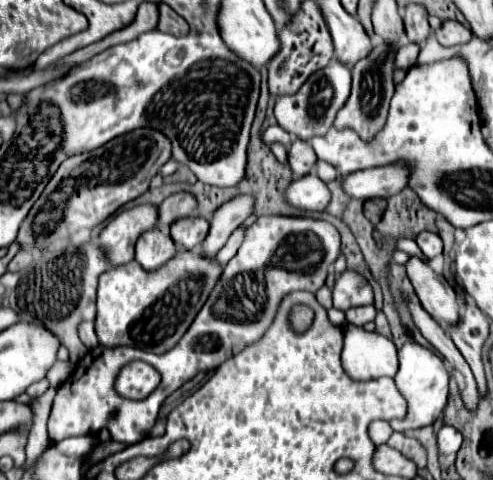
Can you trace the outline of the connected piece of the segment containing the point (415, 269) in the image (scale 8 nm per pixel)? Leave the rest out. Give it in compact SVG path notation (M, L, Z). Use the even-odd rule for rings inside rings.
M410 256L406 262L408 278L420 298L420 304L432 318L442 322L458 322L462 306L456 302L454 288L446 282L444 276L438 276L422 258Z

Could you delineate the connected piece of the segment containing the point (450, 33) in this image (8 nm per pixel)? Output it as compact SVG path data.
M444 20L442 26L436 30L436 38L442 46L456 46L456 44L466 44L472 40L472 30L466 28L464 24L456 20Z

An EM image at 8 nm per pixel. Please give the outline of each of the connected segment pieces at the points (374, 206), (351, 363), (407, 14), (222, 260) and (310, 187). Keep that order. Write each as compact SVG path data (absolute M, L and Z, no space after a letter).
M366 200L366 202L364 202L364 214L366 214L366 218L368 218L372 224L374 224L374 222L380 222L382 212L384 212L384 206L386 206L384 200Z
M352 324L344 328L344 346L341 362L344 370L356 380L368 380L378 376L394 376L398 370L398 356L394 342L376 334L366 332Z
M408 4L404 8L404 28L410 42L424 42L430 32L428 10L422 4Z
M238 228L238 230L228 238L226 246L216 254L216 258L214 258L214 260L216 260L220 266L226 266L226 264L228 264L228 260L238 252L240 242L242 242L242 234L244 234L244 228Z
M316 174L292 180L290 186L282 192L282 196L286 204L304 212L322 212L330 202L330 192Z

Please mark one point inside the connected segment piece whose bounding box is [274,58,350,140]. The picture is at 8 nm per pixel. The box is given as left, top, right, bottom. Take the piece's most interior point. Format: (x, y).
(312, 109)

